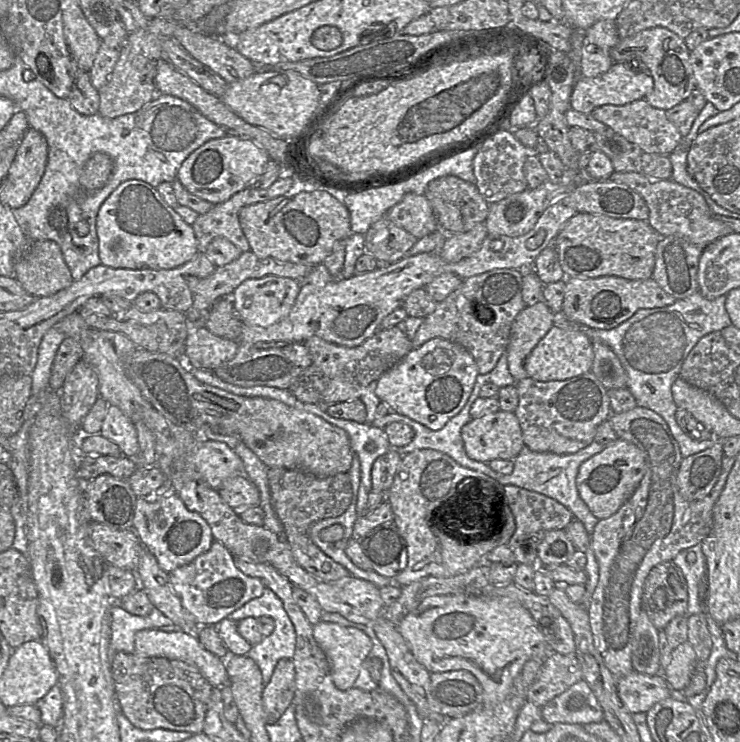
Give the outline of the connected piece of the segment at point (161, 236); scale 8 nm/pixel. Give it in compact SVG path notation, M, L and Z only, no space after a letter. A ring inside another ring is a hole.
M141 180L123 182L105 200L97 216L101 264L113 269L173 269L198 254L192 226L170 207L158 190Z

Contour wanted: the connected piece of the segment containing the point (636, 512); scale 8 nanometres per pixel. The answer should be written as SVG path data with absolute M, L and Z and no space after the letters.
M637 405L626 412L611 413L608 420L618 438L639 448L645 468L630 497L614 514L599 519L590 535L599 581L586 608L594 645L606 667L619 679L633 671L633 639L649 572L661 562L672 561L681 550L701 543L711 529L716 500L710 494L698 500L686 500L681 496L676 477L682 455L676 439L659 414Z

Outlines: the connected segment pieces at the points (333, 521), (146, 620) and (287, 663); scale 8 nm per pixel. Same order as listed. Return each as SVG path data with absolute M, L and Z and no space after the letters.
M354 455L348 475L352 487L352 499L348 508L340 516L326 518L312 524L308 535L312 542L328 557L347 569L350 576L375 584L379 588L396 585L393 579L387 579L373 569L357 567L346 555L345 548L353 538L353 527L357 520L357 498L360 485L360 461Z
M117 602L111 607L111 649L115 652L134 653L135 634L144 629L157 628L166 632L180 632L182 628L156 607L147 616L137 616L125 611Z
M281 659L271 680L262 692L263 708L268 725L276 723L292 704L295 694L295 666L292 659Z

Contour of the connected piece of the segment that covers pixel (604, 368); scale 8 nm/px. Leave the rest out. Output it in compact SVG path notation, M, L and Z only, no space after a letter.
M591 339L593 362L590 369L607 390L628 388L628 377L614 351L602 342Z

